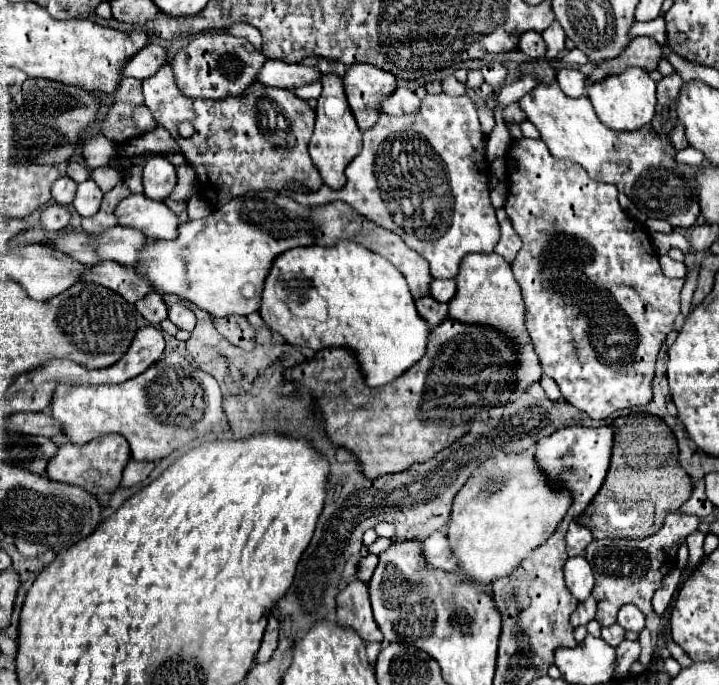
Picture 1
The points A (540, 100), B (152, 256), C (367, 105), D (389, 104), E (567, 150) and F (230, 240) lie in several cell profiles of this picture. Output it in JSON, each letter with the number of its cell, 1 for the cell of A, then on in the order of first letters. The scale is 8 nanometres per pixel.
{"A":1,"B":2,"C":3,"D":4,"E":1,"F":2}

